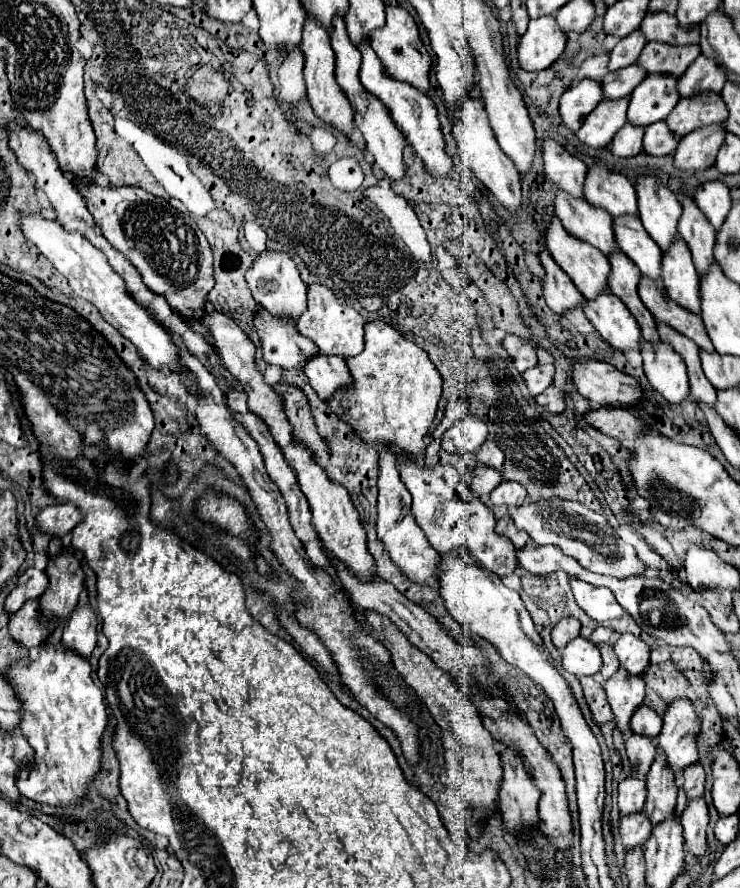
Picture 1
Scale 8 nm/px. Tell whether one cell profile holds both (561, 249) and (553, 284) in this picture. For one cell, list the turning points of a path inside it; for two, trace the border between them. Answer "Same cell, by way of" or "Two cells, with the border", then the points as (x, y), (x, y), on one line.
Two cells, with the border (545, 248), (548, 248), (554, 261), (570, 277), (585, 298)

